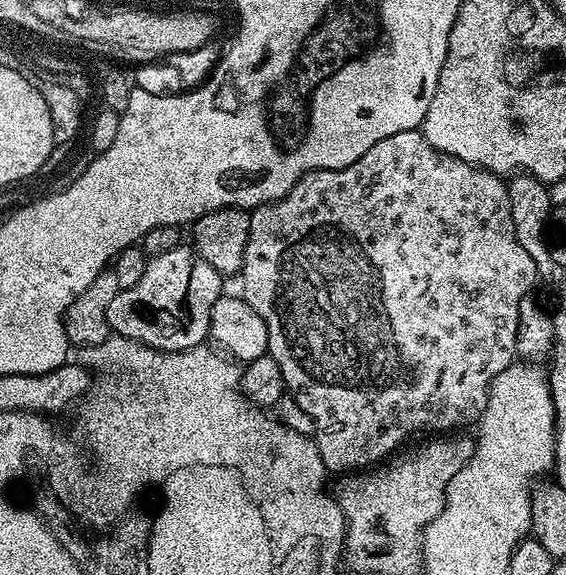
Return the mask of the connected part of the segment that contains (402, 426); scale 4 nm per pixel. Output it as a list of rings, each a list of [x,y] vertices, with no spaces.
[[[422,129],[397,132],[394,136],[385,136],[385,140],[377,140],[361,160],[345,168],[303,174],[283,198],[255,207],[250,215],[249,240],[245,244],[241,271],[241,297],[264,321],[268,329],[267,353],[277,368],[281,368],[286,393],[295,398],[313,420],[314,441],[332,475],[343,476],[382,463],[400,449],[398,446],[410,434],[419,434],[422,430],[427,436],[436,432],[459,432],[462,426],[474,427],[478,423],[485,412],[491,382],[516,361],[517,312],[521,300],[532,293],[531,285],[537,282],[533,256],[525,252],[513,232],[513,208],[509,208],[507,182],[500,175],[433,148],[433,144],[425,140]]]

